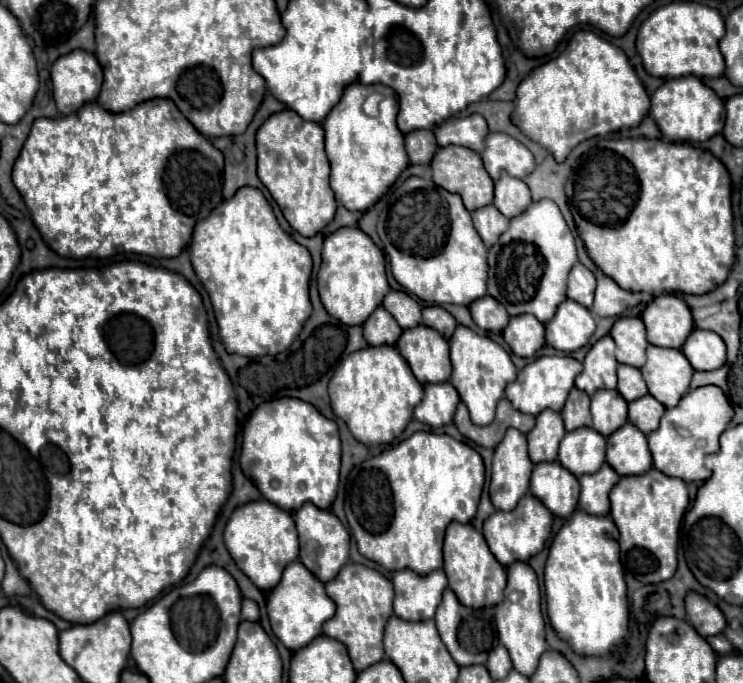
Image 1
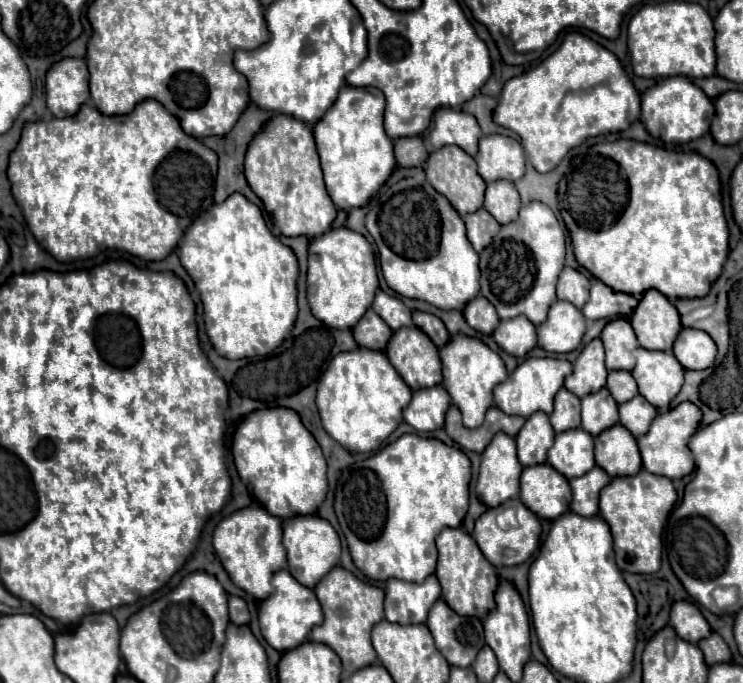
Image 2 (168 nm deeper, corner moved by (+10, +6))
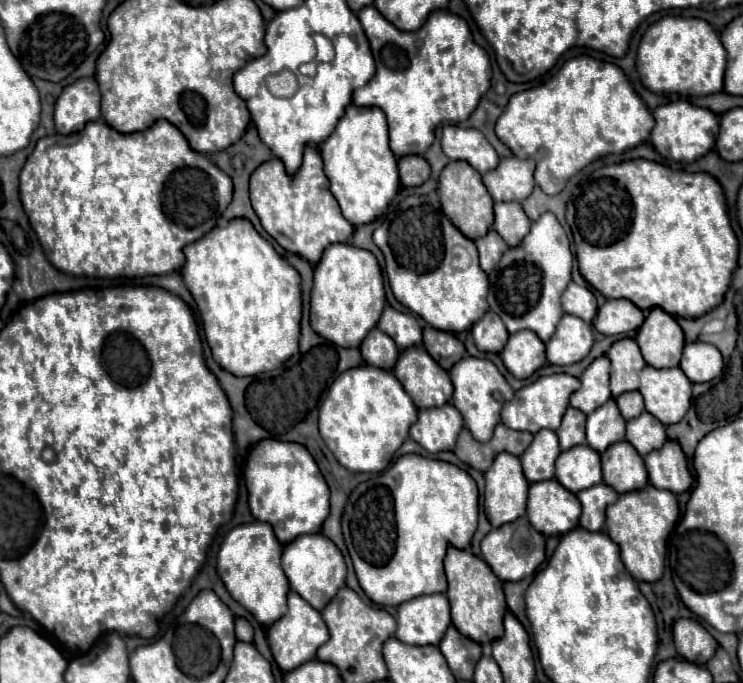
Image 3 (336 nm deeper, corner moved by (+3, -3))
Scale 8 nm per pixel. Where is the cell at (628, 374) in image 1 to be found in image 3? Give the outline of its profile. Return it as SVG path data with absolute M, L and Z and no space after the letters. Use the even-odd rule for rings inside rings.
M631 391L631 393L621 393L619 397L615 397L615 403L621 409L621 415L625 419L633 419L639 413L643 413L645 405L643 405L643 397L639 391Z

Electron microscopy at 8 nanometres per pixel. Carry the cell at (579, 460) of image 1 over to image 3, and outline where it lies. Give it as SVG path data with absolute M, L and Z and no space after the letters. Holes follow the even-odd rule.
M575 445L557 457L555 479L571 493L579 493L591 485L601 483L599 453L589 445Z

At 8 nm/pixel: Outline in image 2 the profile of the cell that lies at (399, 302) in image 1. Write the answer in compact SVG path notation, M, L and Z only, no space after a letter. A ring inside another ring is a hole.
M378 290L376 300L372 304L372 310L392 328L400 330L404 326L412 326L412 312L410 308L396 296L388 296L386 292Z

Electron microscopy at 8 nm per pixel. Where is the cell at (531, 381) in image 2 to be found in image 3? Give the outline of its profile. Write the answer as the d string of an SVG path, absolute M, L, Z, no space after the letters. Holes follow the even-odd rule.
M555 373L555 375L545 375L539 377L537 381L521 387L515 397L503 405L501 411L501 421L517 431L531 431L537 433L539 429L557 429L561 425L561 417L569 405L569 397L573 391L579 389L579 379L567 373Z

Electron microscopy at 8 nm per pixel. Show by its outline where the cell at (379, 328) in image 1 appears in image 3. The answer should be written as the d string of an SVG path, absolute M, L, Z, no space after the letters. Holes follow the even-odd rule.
M377 327L371 329L369 335L363 339L359 351L367 365L381 367L381 369L393 369L399 355L395 341L391 341L391 337L387 337L387 333L383 333Z

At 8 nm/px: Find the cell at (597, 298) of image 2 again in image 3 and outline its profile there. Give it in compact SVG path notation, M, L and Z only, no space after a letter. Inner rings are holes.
M607 299L599 307L599 311L593 319L593 325L603 335L619 335L619 333L639 329L639 325L643 321L645 321L645 313L637 305L633 305L631 301Z

